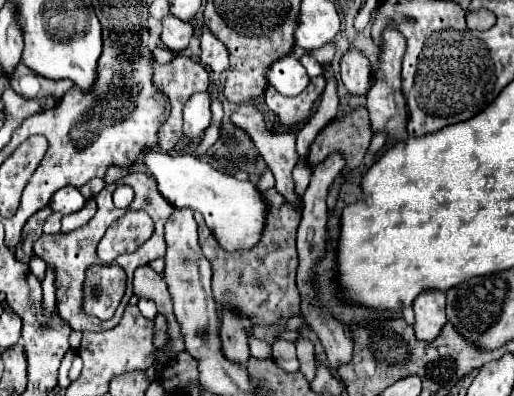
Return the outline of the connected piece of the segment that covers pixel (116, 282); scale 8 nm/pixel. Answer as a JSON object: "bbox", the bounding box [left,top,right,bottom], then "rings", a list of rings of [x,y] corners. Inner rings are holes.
{"bbox":[83,265,125,321],"rings":[[[93,265],[85,279],[83,309],[102,321],[113,317],[125,295],[125,271],[119,265]],[[99,289],[99,295],[95,295]]]}

